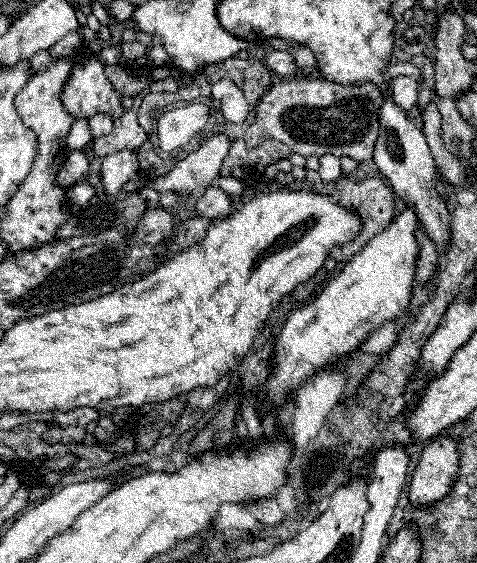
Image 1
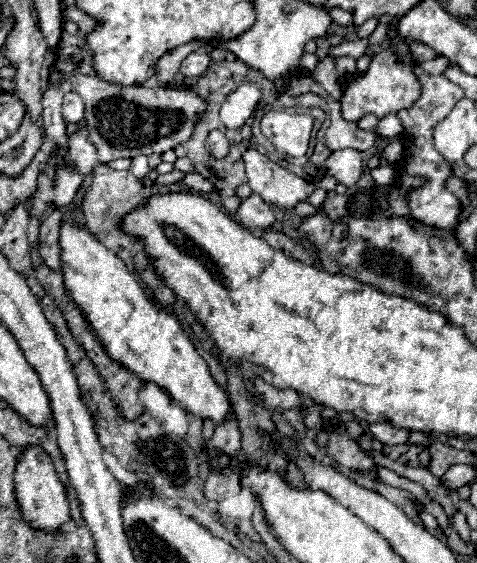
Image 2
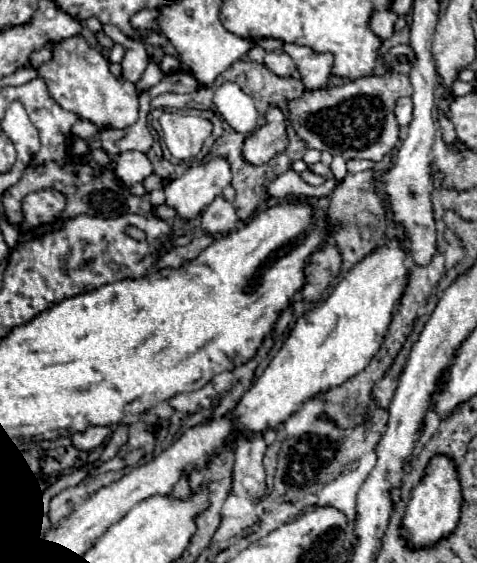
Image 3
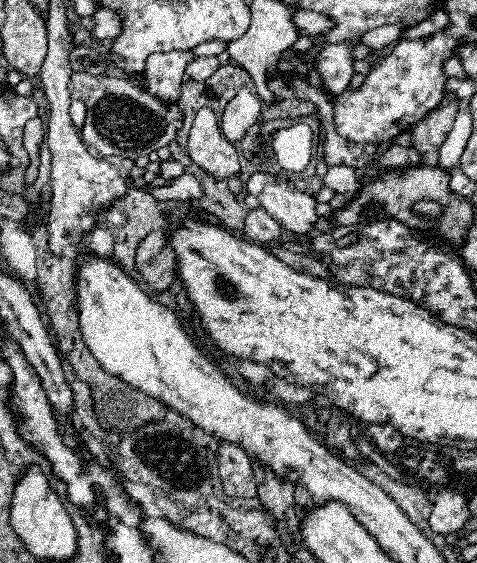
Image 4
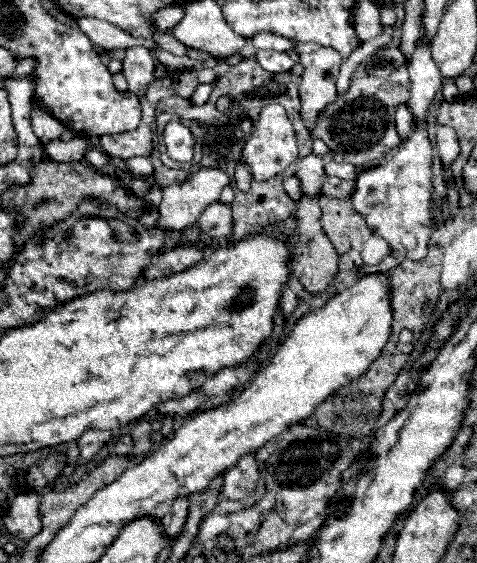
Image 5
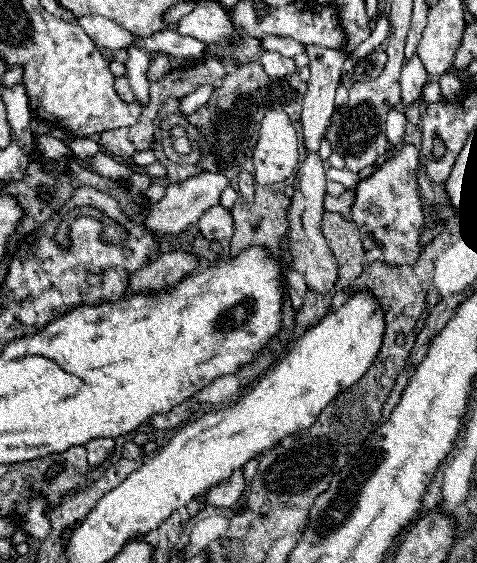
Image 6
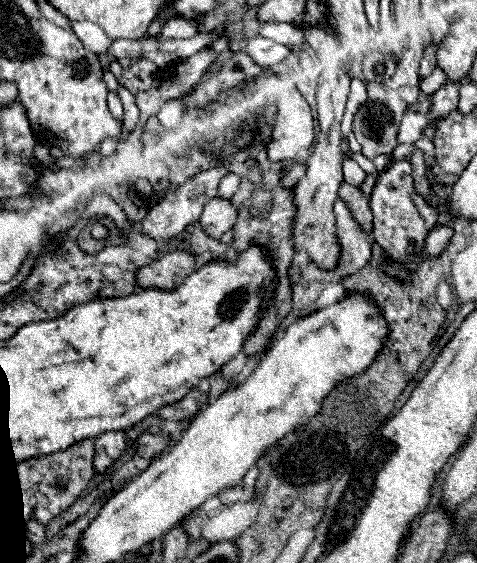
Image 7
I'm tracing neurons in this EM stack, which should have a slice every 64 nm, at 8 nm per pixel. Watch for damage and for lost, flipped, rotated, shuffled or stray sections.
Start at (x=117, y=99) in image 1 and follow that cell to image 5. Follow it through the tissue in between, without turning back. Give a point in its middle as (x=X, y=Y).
(x=72, y=81)

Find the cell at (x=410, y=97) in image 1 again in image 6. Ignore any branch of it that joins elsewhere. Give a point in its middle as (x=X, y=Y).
(x=396, y=122)

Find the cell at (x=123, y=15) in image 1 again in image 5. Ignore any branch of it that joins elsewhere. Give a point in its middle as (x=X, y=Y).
(x=165, y=21)

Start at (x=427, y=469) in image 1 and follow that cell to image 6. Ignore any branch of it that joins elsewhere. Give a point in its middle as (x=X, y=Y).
(x=429, y=540)

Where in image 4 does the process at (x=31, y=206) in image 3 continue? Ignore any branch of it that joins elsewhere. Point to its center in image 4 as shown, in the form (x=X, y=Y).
(x=428, y=209)

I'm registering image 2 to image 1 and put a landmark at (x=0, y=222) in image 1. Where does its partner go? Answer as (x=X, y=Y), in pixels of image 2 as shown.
(x=461, y=195)

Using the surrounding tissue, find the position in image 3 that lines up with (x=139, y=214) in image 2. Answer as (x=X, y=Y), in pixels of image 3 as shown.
(x=337, y=214)

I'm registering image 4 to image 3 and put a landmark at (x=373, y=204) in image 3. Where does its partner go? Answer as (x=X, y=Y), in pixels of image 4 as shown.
(x=107, y=198)

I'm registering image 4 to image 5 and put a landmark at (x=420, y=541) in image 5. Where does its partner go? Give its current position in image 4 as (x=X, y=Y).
(x=51, y=541)

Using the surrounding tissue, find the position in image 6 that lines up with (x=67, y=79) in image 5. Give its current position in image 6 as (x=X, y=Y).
(x=66, y=78)

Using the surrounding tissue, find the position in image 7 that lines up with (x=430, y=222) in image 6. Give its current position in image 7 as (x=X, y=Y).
(x=445, y=219)

